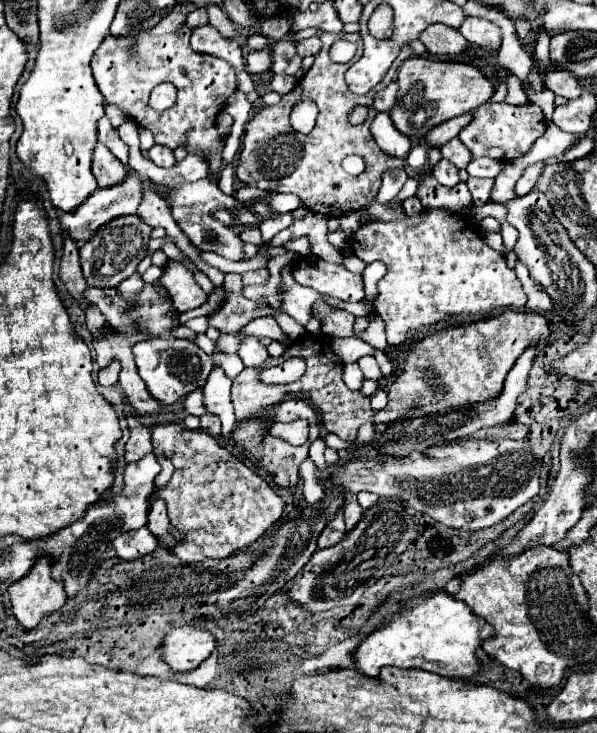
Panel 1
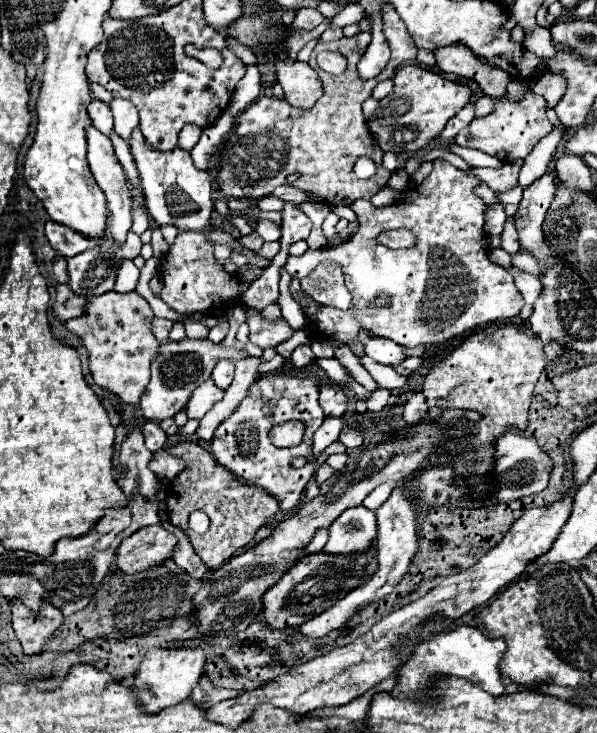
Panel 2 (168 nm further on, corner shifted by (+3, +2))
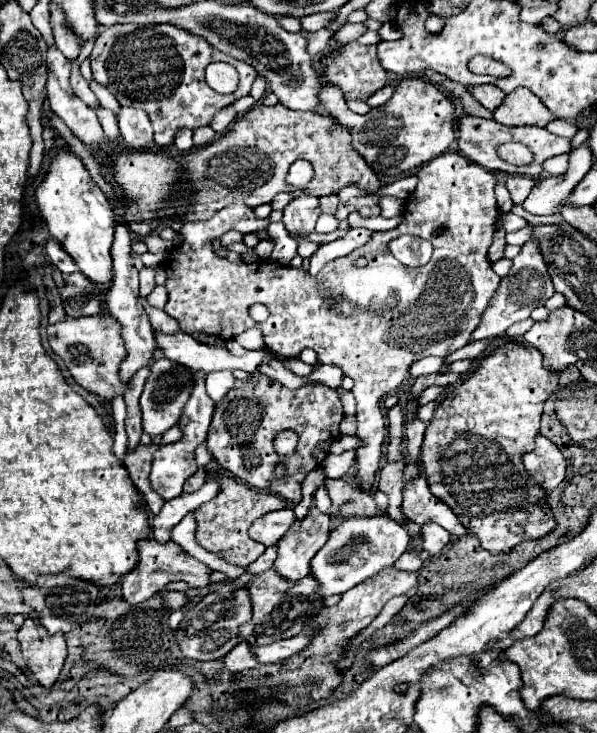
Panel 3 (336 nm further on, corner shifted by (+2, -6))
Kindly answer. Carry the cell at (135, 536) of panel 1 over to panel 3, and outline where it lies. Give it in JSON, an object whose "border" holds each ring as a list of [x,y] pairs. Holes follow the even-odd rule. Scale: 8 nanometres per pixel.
{"border":[[[146,538],[146,540],[138,540],[138,564],[136,564],[136,568],[130,570],[122,578],[122,596],[130,604],[140,604],[142,600],[160,592],[172,580],[184,580],[190,584],[190,588],[202,588],[210,582],[208,576],[210,576],[210,568],[206,564],[198,562],[196,558],[192,558],[188,552],[184,552],[184,548],[180,544],[176,544],[174,540],[162,544],[156,538]]]}

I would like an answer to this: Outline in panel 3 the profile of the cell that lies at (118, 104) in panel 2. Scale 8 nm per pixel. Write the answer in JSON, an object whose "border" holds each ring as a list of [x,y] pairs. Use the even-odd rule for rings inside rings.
{"border":[[[92,82],[92,84],[90,84],[90,88],[92,88],[92,92],[96,94],[96,98],[98,98],[98,102],[100,102],[100,106],[102,106],[102,108],[112,110],[114,114],[118,114],[118,112],[120,112],[120,104],[118,104],[118,100],[114,98],[114,94],[112,94],[112,92],[108,92],[106,88],[102,88],[102,86],[100,86],[100,84],[96,84],[96,82]]]}

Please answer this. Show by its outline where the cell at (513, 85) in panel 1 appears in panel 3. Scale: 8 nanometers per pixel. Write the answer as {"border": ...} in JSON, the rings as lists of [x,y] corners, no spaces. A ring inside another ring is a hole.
{"border":[[[480,84],[480,86],[468,86],[466,88],[484,108],[494,110],[504,100],[504,92],[492,84]]]}

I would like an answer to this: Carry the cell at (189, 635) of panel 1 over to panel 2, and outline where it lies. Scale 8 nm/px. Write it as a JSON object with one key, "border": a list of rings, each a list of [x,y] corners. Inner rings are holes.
{"border":[[[169,648],[169,650],[151,650],[143,658],[135,682],[133,682],[133,694],[137,698],[137,704],[147,714],[157,714],[173,704],[179,704],[189,698],[191,690],[203,676],[203,666],[205,666],[205,654],[201,648]]]}

